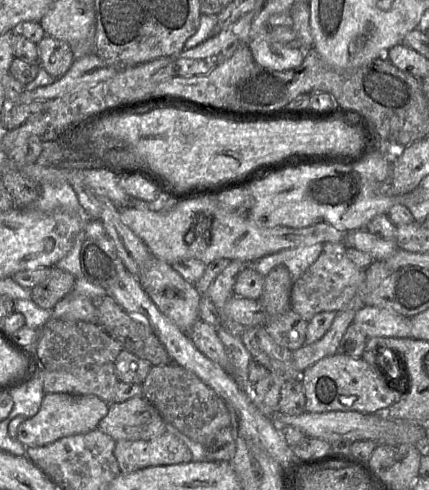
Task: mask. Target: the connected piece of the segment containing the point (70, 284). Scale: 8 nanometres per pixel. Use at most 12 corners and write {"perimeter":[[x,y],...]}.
{"perimeter":[[55,266],[30,300],[48,310],[69,295],[75,277]]}

